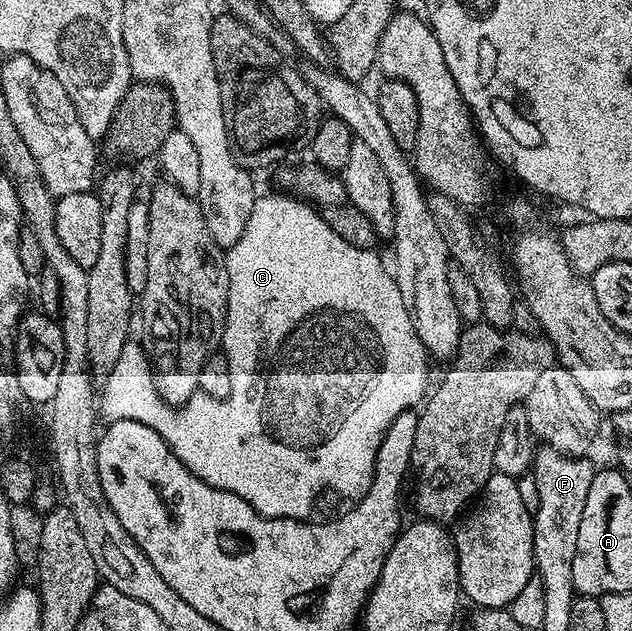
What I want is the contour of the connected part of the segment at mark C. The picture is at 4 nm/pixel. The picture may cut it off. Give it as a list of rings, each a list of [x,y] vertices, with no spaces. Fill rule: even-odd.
[[[256,196],[245,229],[241,231],[241,237],[226,250],[227,326],[223,329],[222,352],[227,358],[227,374],[231,377],[229,396],[224,399],[196,391],[183,405],[172,407],[159,398],[159,392],[155,389],[153,369],[148,362],[146,365],[143,361],[121,359],[106,374],[107,382],[103,385],[103,395],[101,391],[101,413],[102,416],[103,413],[107,416],[108,422],[133,419],[137,423],[145,423],[145,427],[153,427],[153,431],[157,431],[157,435],[165,439],[173,455],[177,455],[177,459],[185,463],[190,473],[197,475],[207,485],[217,487],[221,491],[236,493],[263,517],[303,519],[308,516],[307,508],[310,507],[318,489],[332,489],[343,497],[351,497],[350,499],[358,499],[366,493],[371,480],[375,478],[375,456],[388,427],[393,423],[393,419],[397,419],[397,415],[401,415],[401,411],[418,406],[428,392],[429,354],[415,333],[411,316],[407,314],[392,270],[383,266],[382,259],[375,254],[376,250],[353,247],[353,243],[345,243],[345,239],[341,239],[341,235],[337,235],[337,231],[333,231],[333,227],[329,227],[329,223],[325,223],[310,204],[286,196]]]

